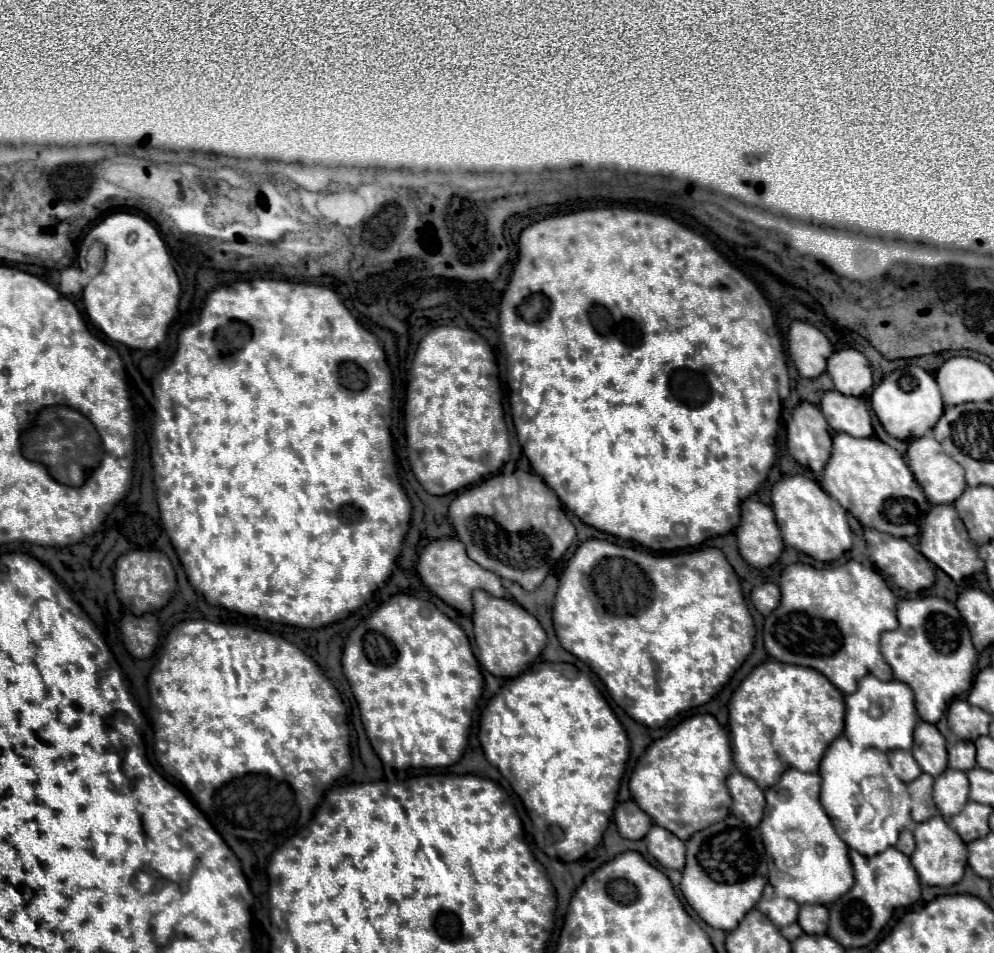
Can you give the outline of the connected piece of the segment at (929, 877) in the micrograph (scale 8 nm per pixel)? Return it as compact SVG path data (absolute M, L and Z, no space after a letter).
M940 814L918 822L914 828L914 840L916 840L916 850L910 856L912 866L916 868L920 882L928 886L952 886L962 880L964 876L964 866L966 866L966 844L962 838L944 822Z

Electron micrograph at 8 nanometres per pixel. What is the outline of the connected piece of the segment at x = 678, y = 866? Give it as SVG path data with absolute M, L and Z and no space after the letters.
M652 824L650 832L646 834L644 840L646 840L650 856L656 862L660 862L664 868L672 868L672 870L682 870L684 868L686 846L672 832L668 832L668 830Z

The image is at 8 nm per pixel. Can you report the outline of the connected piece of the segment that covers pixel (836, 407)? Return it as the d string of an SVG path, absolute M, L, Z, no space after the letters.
M830 390L822 396L820 410L830 428L836 432L846 432L858 438L868 438L874 434L870 412L862 398L842 396L838 390Z

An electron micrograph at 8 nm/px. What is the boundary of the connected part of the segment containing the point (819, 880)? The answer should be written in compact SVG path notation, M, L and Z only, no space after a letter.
M788 768L780 782L772 788L766 790L766 812L764 818L758 826L766 854L772 858L772 868L770 868L770 884L774 886L778 896L786 896L790 900L796 900L798 904L822 904L828 906L842 892L848 892L854 884L854 872L848 860L848 846L844 840L838 836L838 830L834 828L830 816L826 810L820 806L820 776L818 774L808 774L800 772L796 768Z

